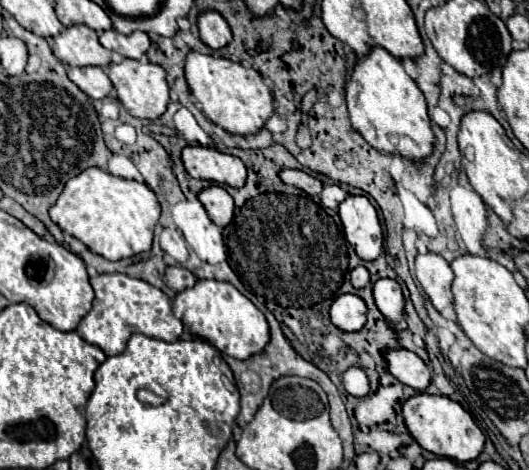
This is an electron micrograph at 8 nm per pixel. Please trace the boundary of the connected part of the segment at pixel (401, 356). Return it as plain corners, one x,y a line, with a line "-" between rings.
407,349
387,351
387,363
389,363
391,375
399,379
403,385
413,387
415,391
425,391
429,387
431,373
415,353

